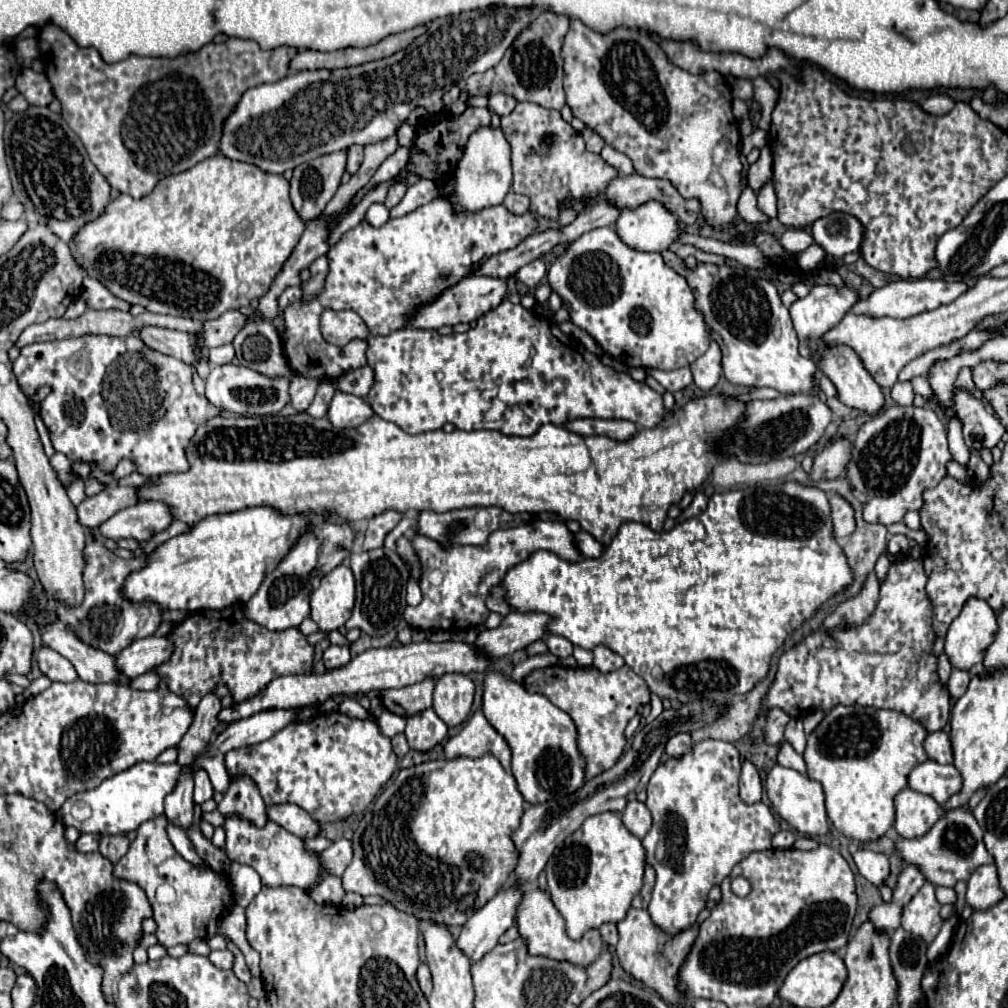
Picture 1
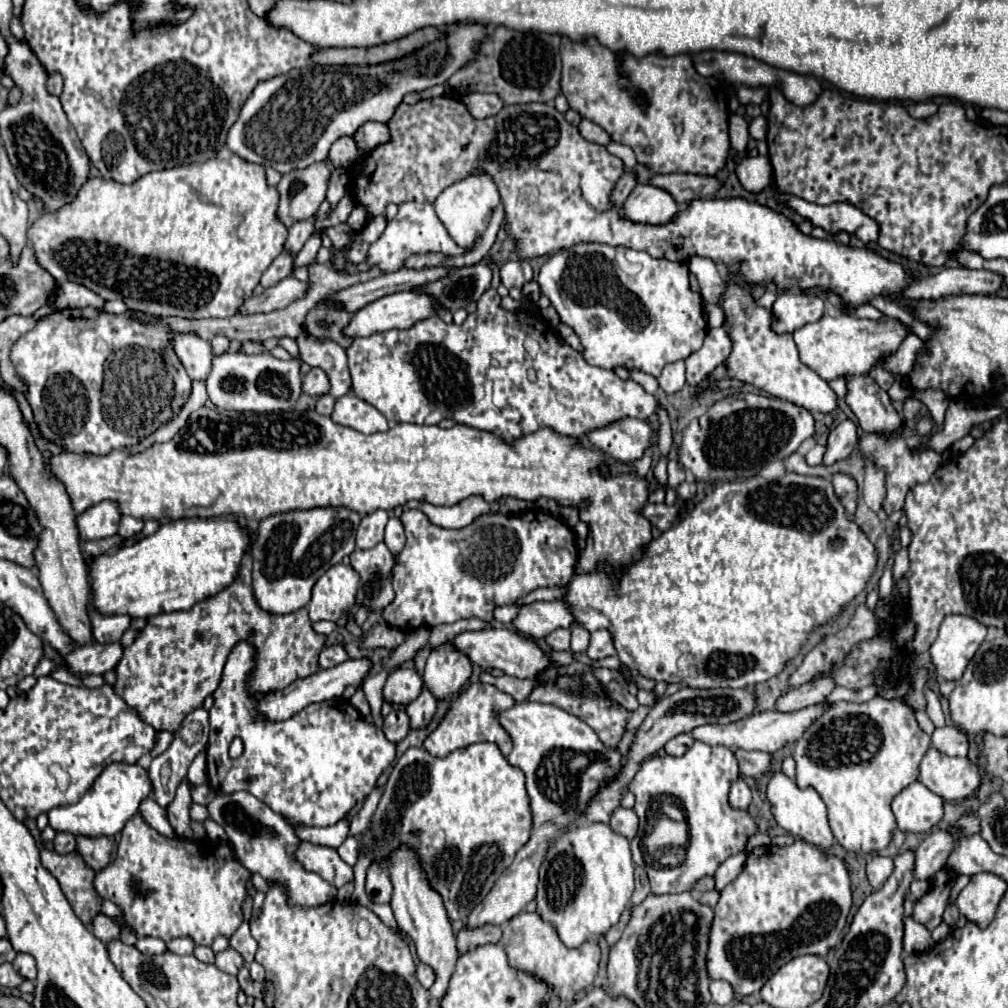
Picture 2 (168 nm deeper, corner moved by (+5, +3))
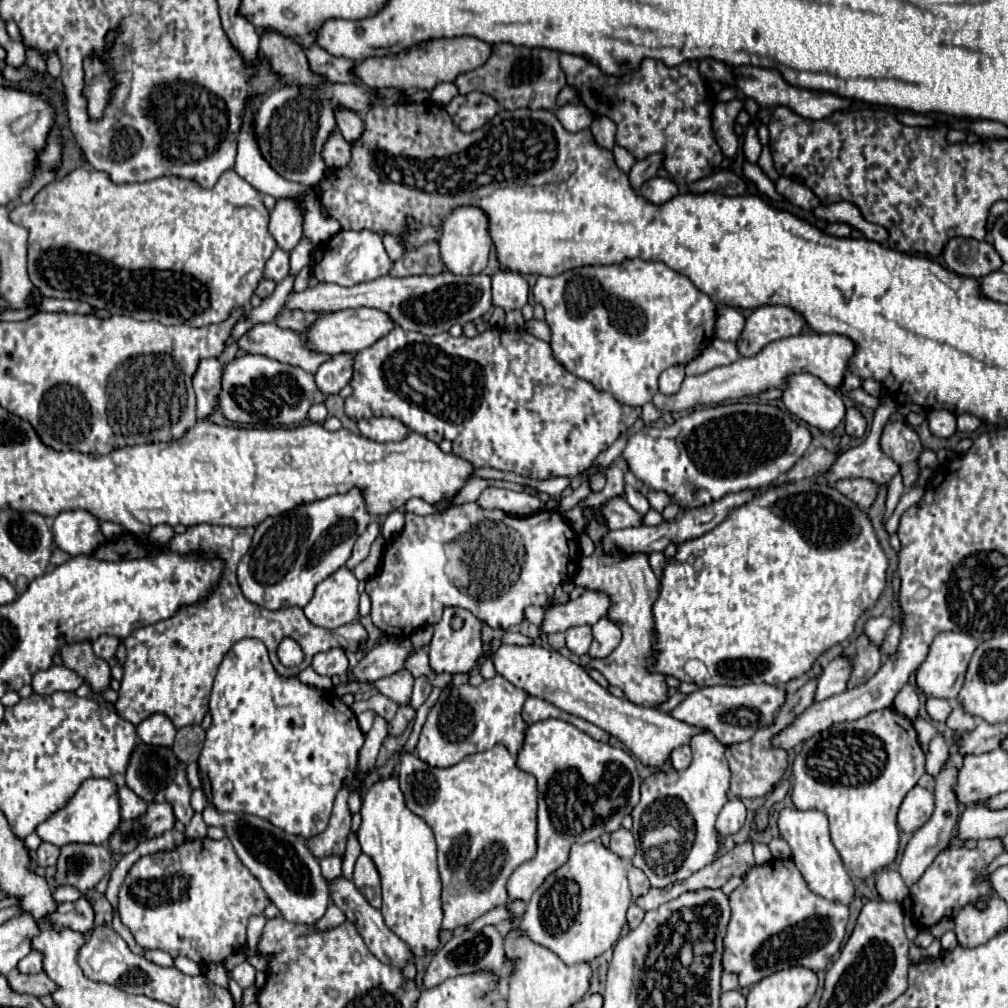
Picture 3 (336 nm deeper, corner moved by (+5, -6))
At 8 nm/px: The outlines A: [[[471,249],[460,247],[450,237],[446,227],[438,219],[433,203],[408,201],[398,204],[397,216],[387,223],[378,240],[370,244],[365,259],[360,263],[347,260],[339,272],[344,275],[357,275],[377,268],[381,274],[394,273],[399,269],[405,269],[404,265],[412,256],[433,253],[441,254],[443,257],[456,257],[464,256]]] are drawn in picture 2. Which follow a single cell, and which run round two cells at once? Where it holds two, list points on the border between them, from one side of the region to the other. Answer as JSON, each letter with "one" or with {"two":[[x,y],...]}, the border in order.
{"A":"one"}

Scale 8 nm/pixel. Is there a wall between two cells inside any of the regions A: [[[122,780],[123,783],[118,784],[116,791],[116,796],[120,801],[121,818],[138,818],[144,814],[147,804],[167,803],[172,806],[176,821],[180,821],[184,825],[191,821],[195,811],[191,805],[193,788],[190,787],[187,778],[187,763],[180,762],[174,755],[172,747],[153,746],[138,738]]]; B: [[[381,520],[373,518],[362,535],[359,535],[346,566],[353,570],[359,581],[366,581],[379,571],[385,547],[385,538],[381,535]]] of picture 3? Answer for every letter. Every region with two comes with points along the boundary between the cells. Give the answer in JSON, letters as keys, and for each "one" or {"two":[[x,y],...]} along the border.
{"A":{"two":[[122,783],[135,793],[147,803]]},"B":{"two":[[380,535],[371,543],[367,555],[353,569]]}}

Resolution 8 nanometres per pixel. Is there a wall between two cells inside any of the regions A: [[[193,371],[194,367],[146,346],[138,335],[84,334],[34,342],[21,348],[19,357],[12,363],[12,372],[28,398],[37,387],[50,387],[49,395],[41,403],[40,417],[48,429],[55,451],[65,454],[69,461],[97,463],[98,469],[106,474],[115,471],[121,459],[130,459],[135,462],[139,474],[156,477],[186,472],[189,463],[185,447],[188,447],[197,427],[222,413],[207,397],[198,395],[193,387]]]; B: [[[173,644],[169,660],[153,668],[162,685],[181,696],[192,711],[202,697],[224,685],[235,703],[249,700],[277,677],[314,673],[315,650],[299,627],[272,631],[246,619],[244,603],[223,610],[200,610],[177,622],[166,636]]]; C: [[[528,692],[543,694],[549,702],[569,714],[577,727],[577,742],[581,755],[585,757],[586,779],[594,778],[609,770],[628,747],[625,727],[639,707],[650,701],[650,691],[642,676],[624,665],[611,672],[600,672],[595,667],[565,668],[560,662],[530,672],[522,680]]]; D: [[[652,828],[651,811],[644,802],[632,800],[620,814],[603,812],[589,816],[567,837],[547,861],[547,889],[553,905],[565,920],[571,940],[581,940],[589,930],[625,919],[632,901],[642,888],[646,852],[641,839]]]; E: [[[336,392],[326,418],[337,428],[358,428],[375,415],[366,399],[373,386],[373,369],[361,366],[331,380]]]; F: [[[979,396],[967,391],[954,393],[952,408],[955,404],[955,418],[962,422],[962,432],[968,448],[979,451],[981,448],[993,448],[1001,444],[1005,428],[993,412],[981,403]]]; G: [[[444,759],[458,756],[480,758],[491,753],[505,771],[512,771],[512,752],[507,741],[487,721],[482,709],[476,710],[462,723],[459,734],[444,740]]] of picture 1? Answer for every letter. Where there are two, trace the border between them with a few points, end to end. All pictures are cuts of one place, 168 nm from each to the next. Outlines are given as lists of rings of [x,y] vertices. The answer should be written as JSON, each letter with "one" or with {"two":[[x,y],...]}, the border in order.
{"A":"one","B":"one","C":"one","D":{"two":[[621,815],[620,820],[622,823],[640,839]]},"E":{"two":[[336,391],[352,393],[365,399]]},"F":"one","G":"one"}

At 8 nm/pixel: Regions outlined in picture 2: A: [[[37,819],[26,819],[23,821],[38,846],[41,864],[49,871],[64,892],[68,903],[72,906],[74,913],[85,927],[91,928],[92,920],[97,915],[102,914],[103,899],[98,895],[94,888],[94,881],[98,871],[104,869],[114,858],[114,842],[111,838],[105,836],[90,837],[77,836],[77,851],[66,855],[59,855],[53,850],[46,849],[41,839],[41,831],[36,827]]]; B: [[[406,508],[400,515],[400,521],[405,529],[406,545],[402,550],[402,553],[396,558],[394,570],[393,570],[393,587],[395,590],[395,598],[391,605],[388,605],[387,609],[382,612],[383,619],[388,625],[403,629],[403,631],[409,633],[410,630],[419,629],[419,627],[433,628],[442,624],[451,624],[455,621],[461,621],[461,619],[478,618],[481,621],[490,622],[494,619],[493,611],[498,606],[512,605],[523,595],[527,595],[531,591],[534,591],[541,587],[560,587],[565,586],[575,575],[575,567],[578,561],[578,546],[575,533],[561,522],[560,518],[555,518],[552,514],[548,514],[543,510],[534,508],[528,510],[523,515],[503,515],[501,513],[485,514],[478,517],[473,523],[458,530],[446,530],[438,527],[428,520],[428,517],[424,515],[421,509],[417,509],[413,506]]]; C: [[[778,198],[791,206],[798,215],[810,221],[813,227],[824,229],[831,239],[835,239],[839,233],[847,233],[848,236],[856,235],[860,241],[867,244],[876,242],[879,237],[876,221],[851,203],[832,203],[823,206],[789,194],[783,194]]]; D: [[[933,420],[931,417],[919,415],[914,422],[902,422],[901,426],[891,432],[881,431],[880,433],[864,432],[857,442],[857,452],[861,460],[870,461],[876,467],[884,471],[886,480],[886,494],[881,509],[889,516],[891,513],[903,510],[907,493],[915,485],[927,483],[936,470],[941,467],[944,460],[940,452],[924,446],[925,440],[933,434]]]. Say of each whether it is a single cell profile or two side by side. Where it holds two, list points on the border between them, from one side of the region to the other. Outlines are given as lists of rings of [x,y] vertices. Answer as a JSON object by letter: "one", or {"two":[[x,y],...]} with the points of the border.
{"A":{"two":[[77,851],[83,860],[97,871]]},"B":"one","C":"one","D":"one"}

